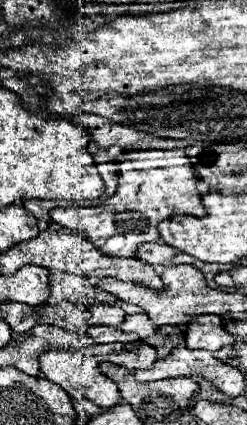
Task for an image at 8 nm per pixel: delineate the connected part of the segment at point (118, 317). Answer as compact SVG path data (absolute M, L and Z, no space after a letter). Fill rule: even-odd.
M94 304L90 308L90 320L88 324L92 326L114 326L118 328L124 322L124 312L118 306L112 304Z

